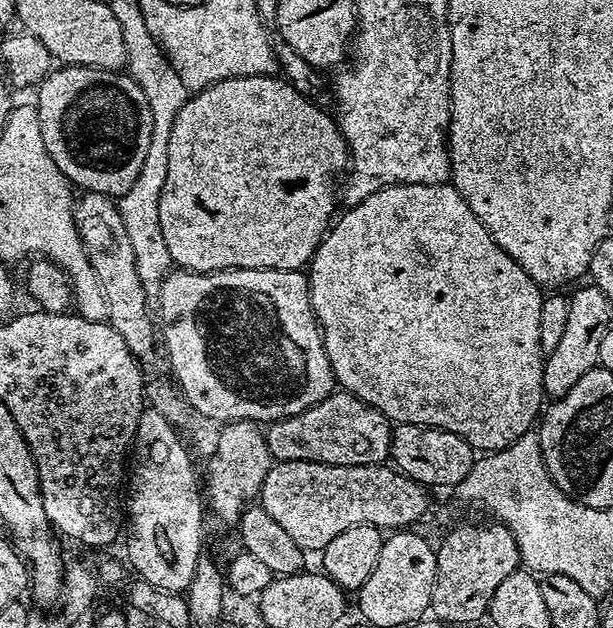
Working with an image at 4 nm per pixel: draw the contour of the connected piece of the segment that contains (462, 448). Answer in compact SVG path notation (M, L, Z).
M396 424L391 431L390 460L394 468L419 485L448 485L454 487L469 475L477 453L471 444L444 429L434 429L431 425Z

